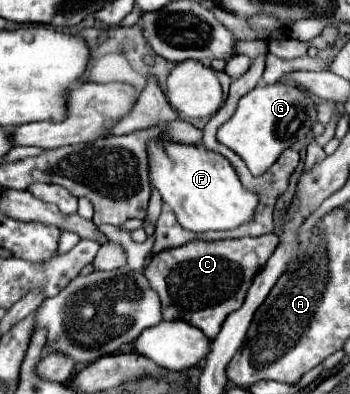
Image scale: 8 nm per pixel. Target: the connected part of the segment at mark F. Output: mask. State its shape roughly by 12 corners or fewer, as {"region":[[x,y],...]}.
{"region":[[150,143],[150,183],[188,231],[236,229],[258,195],[204,145]]}

